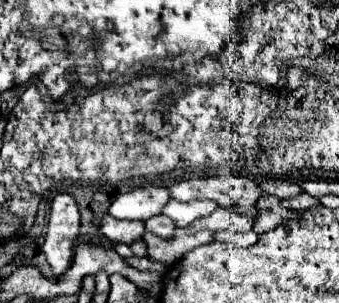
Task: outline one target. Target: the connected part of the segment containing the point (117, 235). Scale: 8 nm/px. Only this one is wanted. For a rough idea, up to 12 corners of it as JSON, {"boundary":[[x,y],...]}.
{"boundary":[[107,215],[101,233],[113,243],[133,245],[143,237],[141,221]]}

